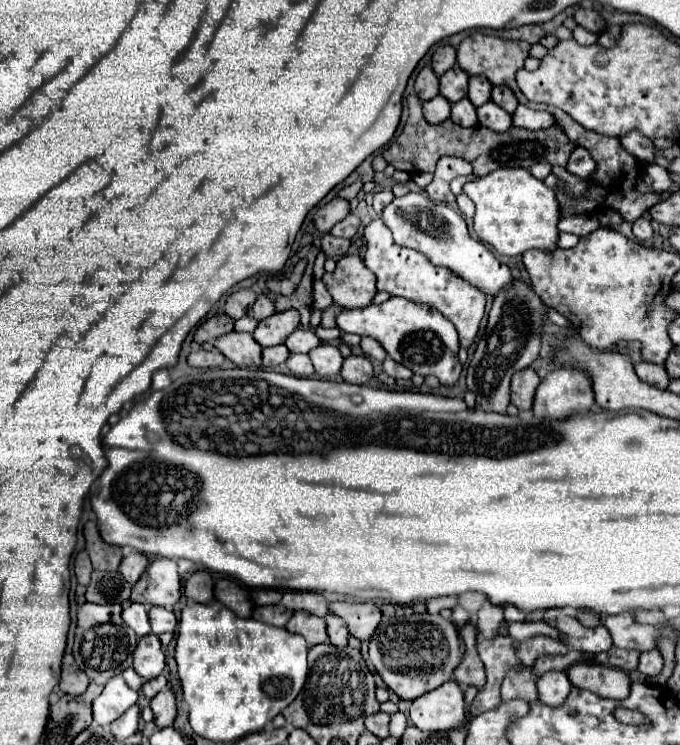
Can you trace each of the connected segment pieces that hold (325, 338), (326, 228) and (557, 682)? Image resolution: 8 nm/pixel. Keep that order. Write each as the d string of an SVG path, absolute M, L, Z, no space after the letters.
M317 327L315 333L317 333L317 337L319 337L323 343L335 343L335 341L339 341L339 337L341 337L341 331L339 331L337 327L333 327L333 329Z
M337 197L337 199L329 201L327 205L323 205L323 207L315 213L315 227L317 227L321 233L329 233L335 223L339 223L341 219L345 219L345 217L349 215L349 211L351 211L349 201Z
M547 671L537 681L537 689L539 689L539 699L545 705L559 707L565 701L565 697L569 695L571 681L567 679L567 673L565 671Z

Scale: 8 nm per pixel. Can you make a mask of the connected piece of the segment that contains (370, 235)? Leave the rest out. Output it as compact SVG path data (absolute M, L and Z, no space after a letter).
M373 219L365 227L365 239L367 239L365 265L377 277L377 289L437 309L445 319L449 319L457 327L459 345L465 349L471 347L477 337L479 323L485 315L485 295L481 295L481 291L477 291L473 285L465 283L463 279L457 279L457 275L453 275L449 269L433 267L429 259L425 259L425 255L397 245L391 237L391 231L385 227L381 219Z

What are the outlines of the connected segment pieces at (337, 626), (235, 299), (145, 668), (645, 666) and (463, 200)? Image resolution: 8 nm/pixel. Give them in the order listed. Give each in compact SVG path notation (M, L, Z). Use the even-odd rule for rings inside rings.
M327 613L325 617L327 621L327 633L329 633L329 641L337 647L345 647L347 645L347 637L349 637L349 631L347 631L347 625L341 617L333 615L333 613Z
M241 289L241 291L235 291L229 295L227 303L225 303L225 313L231 317L231 319L241 319L247 309L257 301L257 293L253 289Z
M145 635L139 643L137 643L137 649L135 649L135 655L133 655L133 667L135 671L145 677L145 679L151 679L151 677L157 677L161 675L163 667L165 667L165 657L163 657L163 647L161 647L161 641L157 639L157 635Z
M643 651L641 653L641 661L639 661L639 671L647 677L653 677L657 673L661 673L661 667L663 667L663 657L661 657L661 651Z
M462 193L459 196L457 196L456 202L460 212L464 214L464 217L473 218L475 214L475 205L471 201L471 199L467 197L466 194Z

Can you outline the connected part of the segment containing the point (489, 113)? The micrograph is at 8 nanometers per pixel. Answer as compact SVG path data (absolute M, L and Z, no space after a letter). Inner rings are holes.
M493 101L479 107L477 115L479 115L479 125L489 127L489 129L493 129L497 133L503 133L503 131L507 131L511 127L511 115L507 111L503 111L501 107L497 107Z

